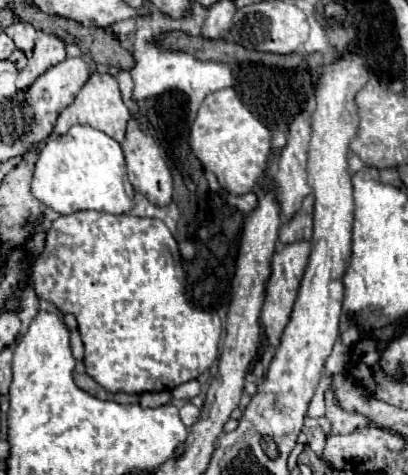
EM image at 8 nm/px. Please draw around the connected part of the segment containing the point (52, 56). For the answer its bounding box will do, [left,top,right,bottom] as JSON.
[16,33,66,89]

